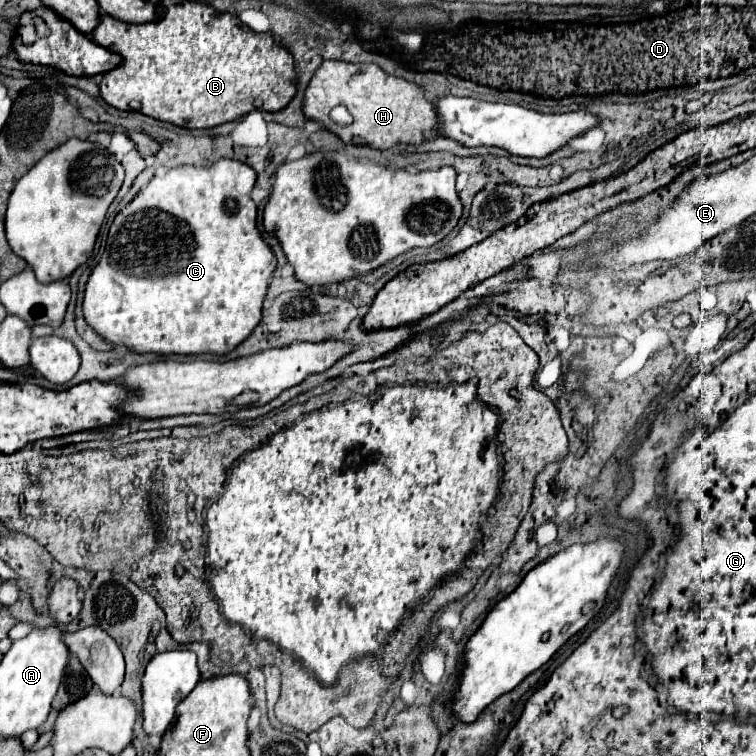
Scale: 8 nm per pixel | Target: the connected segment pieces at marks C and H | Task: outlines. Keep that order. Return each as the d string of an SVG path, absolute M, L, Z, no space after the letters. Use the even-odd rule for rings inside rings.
M220 159L212 163L210 167L192 167L182 165L166 171L164 175L156 175L144 191L140 191L114 219L110 225L110 233L106 239L106 249L100 259L100 263L92 269L92 275L86 283L84 293L84 317L86 323L106 341L110 343L122 343L134 353L158 353L158 355L198 355L198 353L218 353L226 355L236 345L240 345L248 335L254 331L254 327L260 323L262 317L262 301L268 287L268 277L276 269L276 257L272 249L264 243L256 229L256 203L252 201L250 193L256 183L256 173L246 163L234 161L234 159Z
M324 61L306 87L302 101L302 113L306 119L320 123L330 133L338 135L344 143L368 145L372 149L390 149L398 143L422 143L428 133L438 131L438 119L434 119L434 107L424 99L422 87L408 83L400 77L390 77L378 65L370 63L346 63ZM344 105L354 117L352 125L338 127L330 123L328 113L332 107Z

